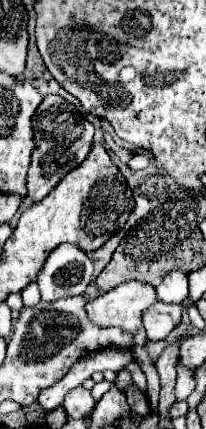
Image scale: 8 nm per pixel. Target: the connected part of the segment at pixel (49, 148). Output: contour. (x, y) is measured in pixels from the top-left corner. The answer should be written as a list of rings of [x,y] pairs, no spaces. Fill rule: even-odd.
[[[46,96],[34,114],[34,152],[28,170],[28,198],[40,202],[70,170],[82,164],[92,148],[94,126],[62,96]]]

